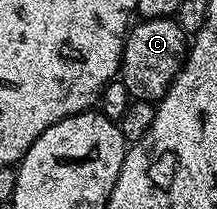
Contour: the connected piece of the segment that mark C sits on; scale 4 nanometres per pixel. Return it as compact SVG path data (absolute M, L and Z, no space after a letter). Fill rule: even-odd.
M168 16L138 19L130 27L121 48L119 79L127 86L132 99L159 102L167 94L173 79L181 73L186 51L187 33L177 25L176 19Z

